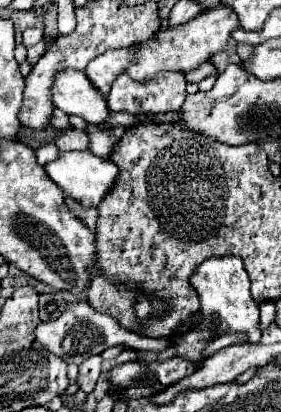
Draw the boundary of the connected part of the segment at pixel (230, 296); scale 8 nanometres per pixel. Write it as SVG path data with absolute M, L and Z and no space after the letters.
M212 257L200 263L196 273L192 275L192 285L200 295L200 313L204 319L212 319L216 315L216 321L208 323L208 329L218 335L238 335L244 333L248 337L248 343L256 345L260 343L262 331L258 325L258 305L254 303L250 295L250 281L244 271L240 257Z

